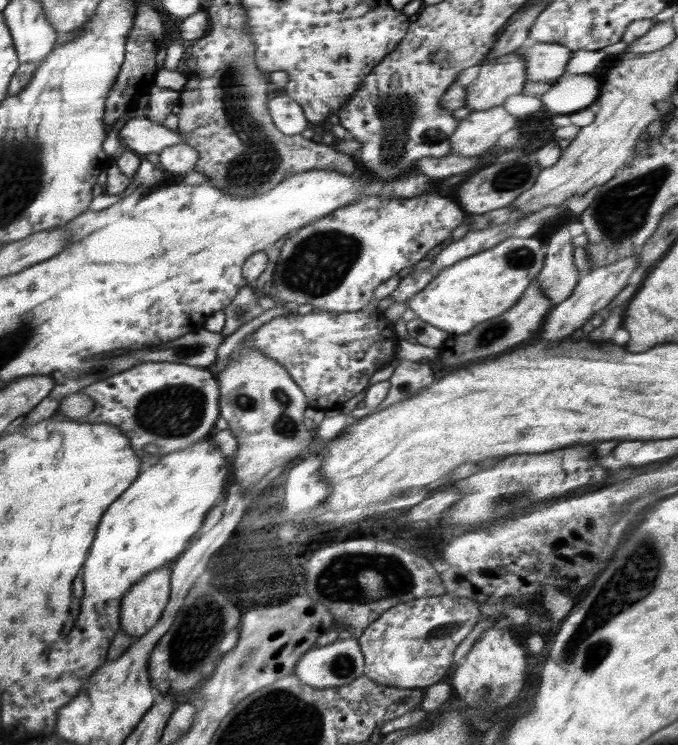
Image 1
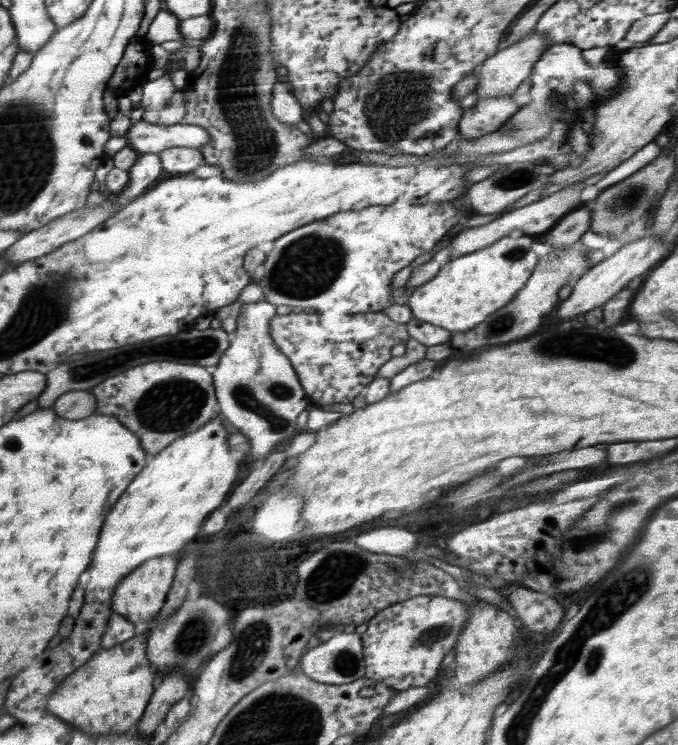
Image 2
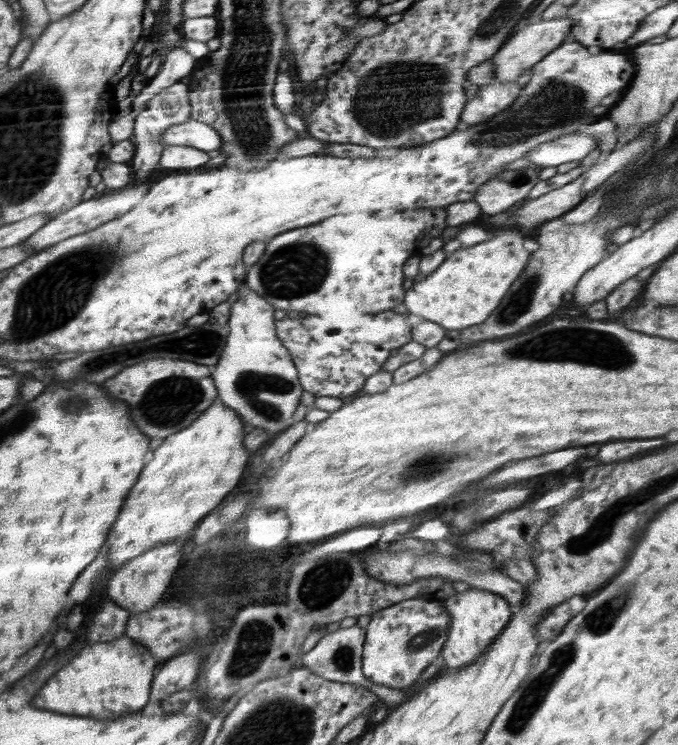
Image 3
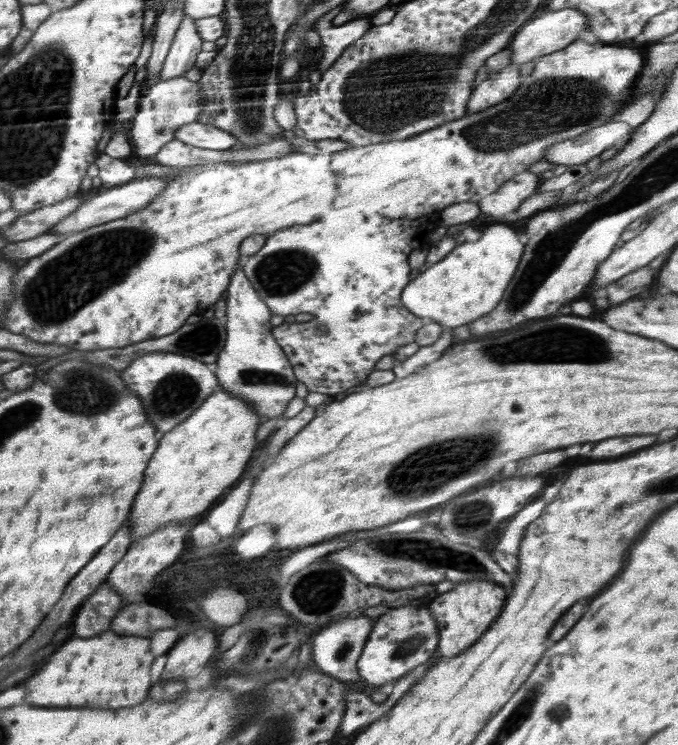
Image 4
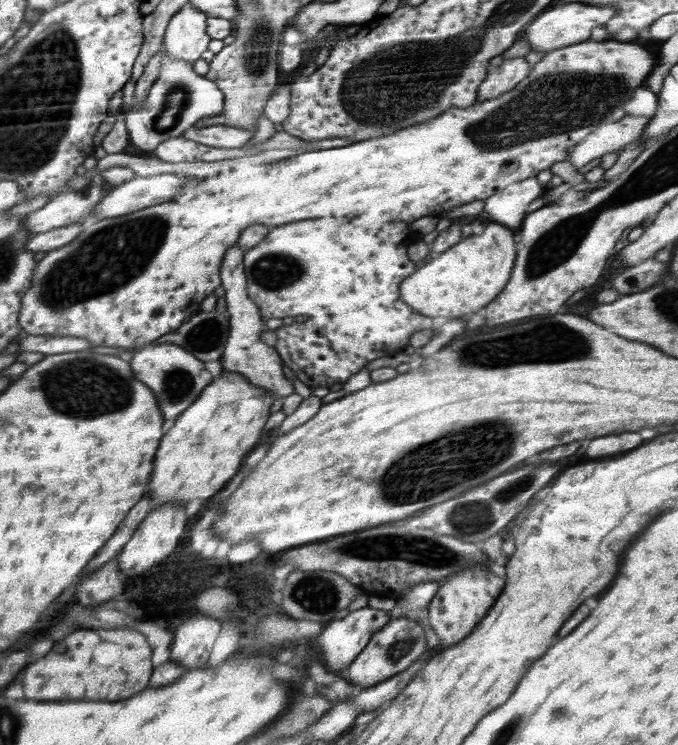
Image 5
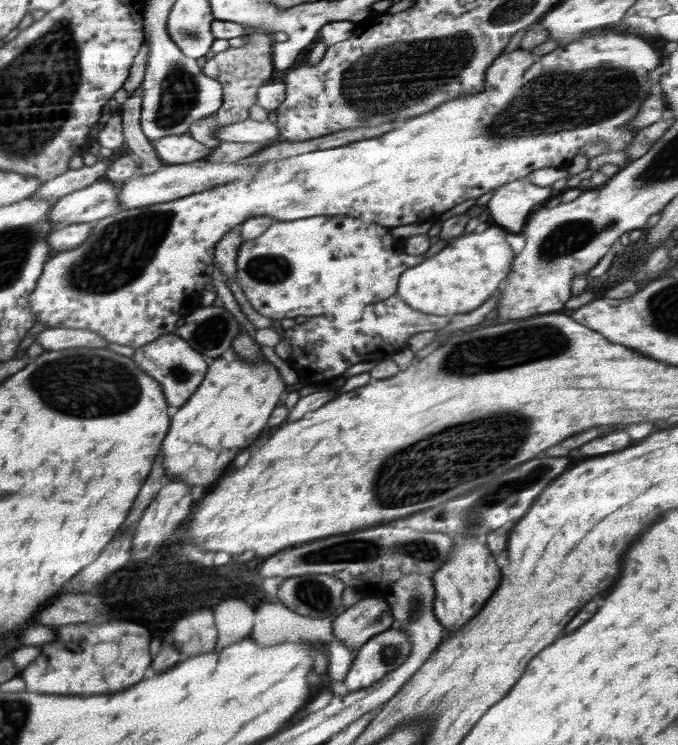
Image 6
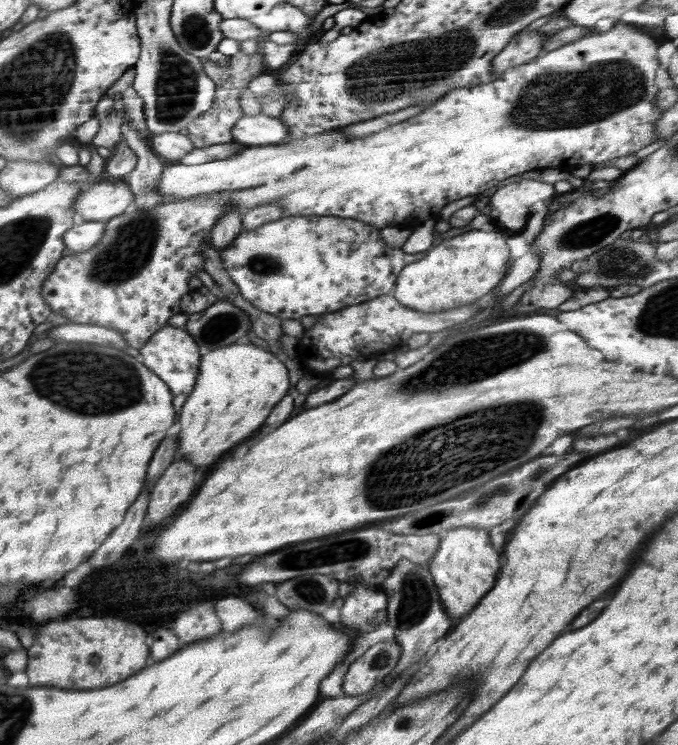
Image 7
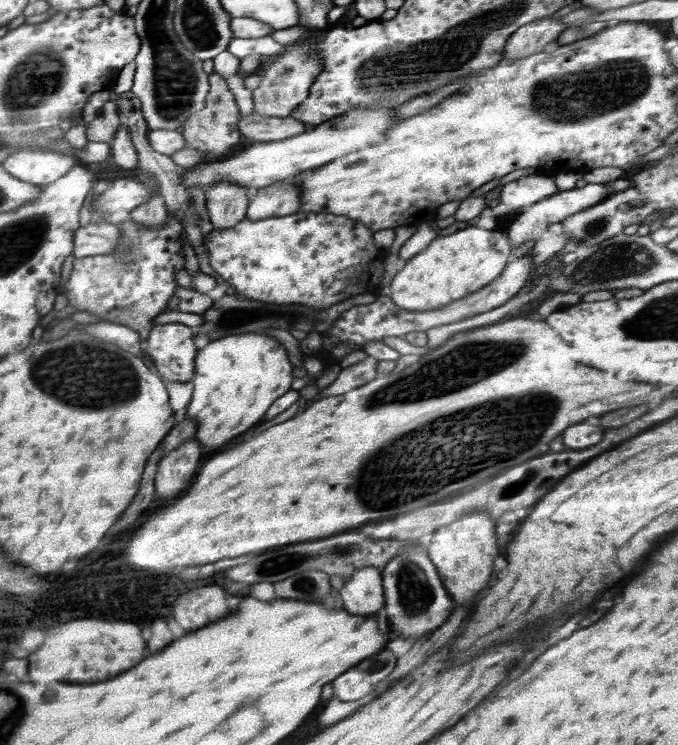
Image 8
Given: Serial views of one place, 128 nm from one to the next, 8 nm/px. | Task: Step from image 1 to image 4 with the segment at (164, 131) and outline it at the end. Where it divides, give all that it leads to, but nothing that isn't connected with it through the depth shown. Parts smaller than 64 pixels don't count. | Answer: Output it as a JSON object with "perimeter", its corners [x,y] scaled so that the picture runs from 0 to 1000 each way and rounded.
{"perimeter":[[[292,162],[263,172],[257,185],[274,193],[310,201],[336,201],[351,196],[351,187],[342,179]]]}

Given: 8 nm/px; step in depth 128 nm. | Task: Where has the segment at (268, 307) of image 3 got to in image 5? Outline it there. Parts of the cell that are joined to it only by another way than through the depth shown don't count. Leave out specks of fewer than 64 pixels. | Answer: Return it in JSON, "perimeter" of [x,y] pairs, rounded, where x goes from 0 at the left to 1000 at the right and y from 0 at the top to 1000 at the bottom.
{"perimeter":[[[350,328],[333,336],[327,358],[324,358],[326,384],[330,387],[330,403],[335,405],[335,419],[338,421],[339,446],[332,462],[332,468],[324,481],[330,498],[351,499],[366,507],[372,515],[392,521],[404,529],[404,534],[422,534],[434,526],[431,513],[422,509],[416,497],[416,483],[407,468],[395,464],[383,455],[386,446],[394,438],[386,428],[386,421],[381,411],[369,403],[366,395],[366,381],[360,368],[358,346],[360,340]]]}

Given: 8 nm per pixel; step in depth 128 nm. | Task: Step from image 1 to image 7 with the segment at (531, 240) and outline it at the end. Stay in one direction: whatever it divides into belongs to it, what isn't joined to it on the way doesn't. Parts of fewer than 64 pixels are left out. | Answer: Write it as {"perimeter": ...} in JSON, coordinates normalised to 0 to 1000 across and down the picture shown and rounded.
{"perimeter":[[[690,306],[687,314],[649,325],[617,352],[602,354],[581,384],[581,400],[602,413],[627,420],[653,417],[655,413],[693,408],[723,392],[749,365],[752,337],[746,317],[735,311]]]}

